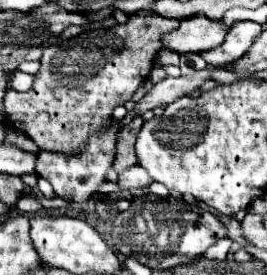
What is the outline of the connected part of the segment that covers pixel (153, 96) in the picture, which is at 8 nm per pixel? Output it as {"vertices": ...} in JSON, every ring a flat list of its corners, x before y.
{"vertices":[[206,67,202,71,196,71,188,77,166,77,164,81,156,83,136,105,134,105,134,115,142,115,150,109,156,107,166,107,172,101,176,101,178,97,196,91,198,87,202,87,202,83,206,79,212,77,212,67]]}

